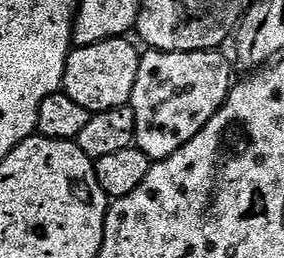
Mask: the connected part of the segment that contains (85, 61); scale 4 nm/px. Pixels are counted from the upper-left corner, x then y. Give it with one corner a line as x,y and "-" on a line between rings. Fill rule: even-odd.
124,37
122,39
110,39
109,41
97,41
97,45
75,47
65,65
62,94
68,95
73,101
77,101
77,105
81,105
86,111
92,113
128,106
131,102
133,85
137,85
137,69
141,58
140,48
135,48
130,43
131,41
130,38

